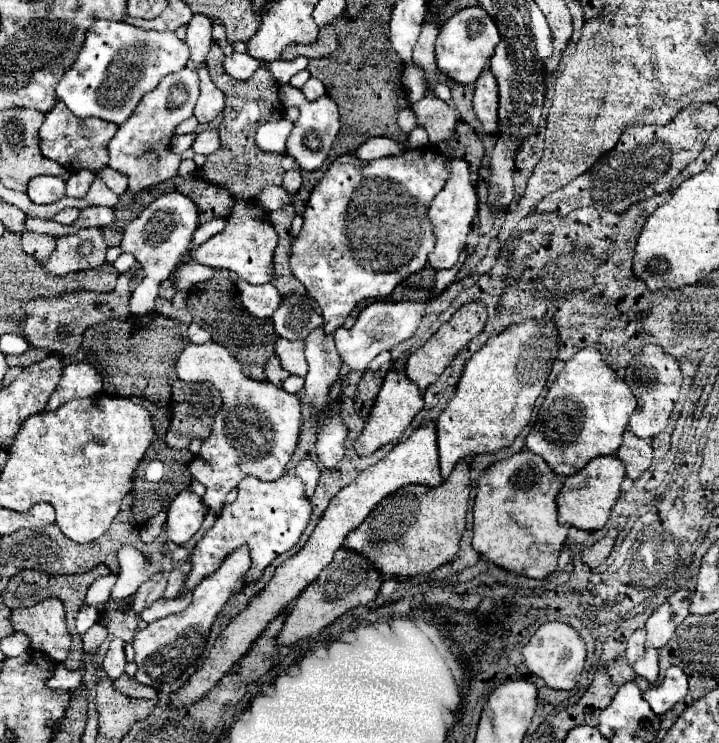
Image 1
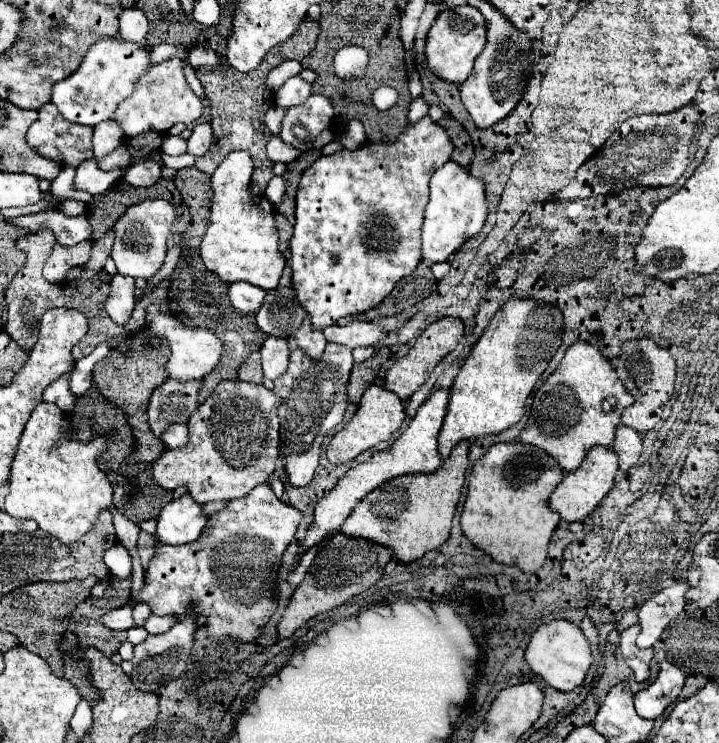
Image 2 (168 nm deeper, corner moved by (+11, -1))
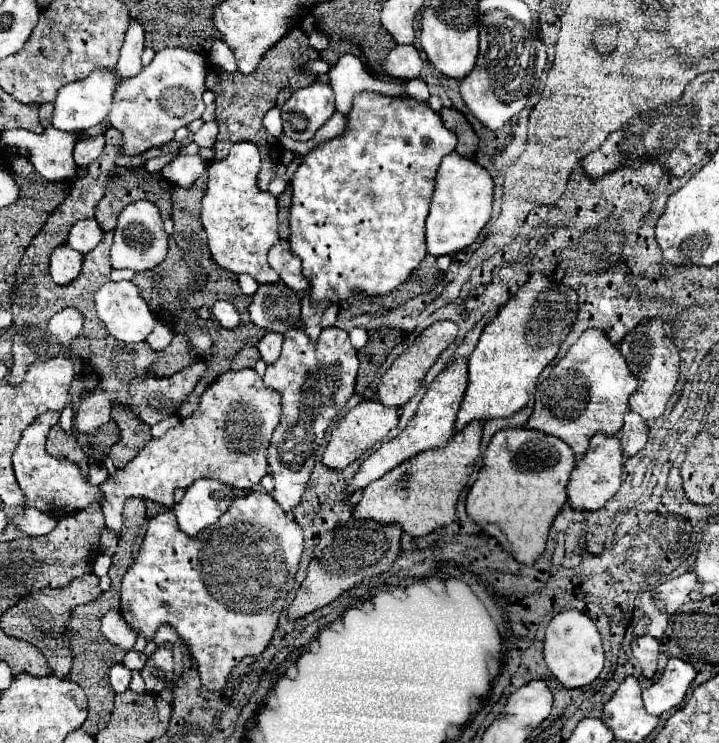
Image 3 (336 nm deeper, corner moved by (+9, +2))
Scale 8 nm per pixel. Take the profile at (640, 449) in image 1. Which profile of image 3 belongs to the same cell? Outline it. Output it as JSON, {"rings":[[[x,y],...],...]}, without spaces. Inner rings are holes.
{"rings":[[[633,412],[625,414],[625,424],[621,428],[621,444],[625,456],[635,456],[647,442],[647,424]]]}

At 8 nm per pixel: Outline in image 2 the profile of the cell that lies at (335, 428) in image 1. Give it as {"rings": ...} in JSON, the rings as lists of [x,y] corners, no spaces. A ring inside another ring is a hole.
{"rings":[[[327,343],[325,353],[319,359],[311,359],[303,349],[293,349],[287,371],[277,381],[273,381],[273,391],[283,399],[279,405],[279,437],[287,483],[291,487],[303,487],[311,481],[319,463],[323,439],[341,423],[347,409],[347,383],[351,367],[353,355],[351,349],[345,349],[345,345]]]}

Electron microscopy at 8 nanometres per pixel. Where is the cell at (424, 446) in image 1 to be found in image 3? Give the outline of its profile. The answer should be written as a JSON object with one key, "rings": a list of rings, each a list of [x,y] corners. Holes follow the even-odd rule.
{"rings":[[[459,360],[459,362],[453,362],[449,364],[435,380],[433,384],[429,386],[429,390],[425,392],[425,396],[421,398],[419,402],[419,408],[413,416],[413,420],[405,426],[405,430],[385,442],[381,448],[377,448],[369,458],[363,460],[361,468],[357,470],[357,474],[353,476],[353,480],[347,484],[347,494],[355,494],[359,490],[363,490],[365,486],[369,486],[371,482],[375,482],[377,478],[381,478],[385,472],[393,470],[395,466],[399,466],[401,462],[417,456],[419,452],[425,452],[425,450],[433,450],[433,448],[443,448],[449,438],[453,436],[453,422],[455,422],[455,416],[459,412],[459,404],[463,400],[463,394],[465,394],[465,386],[467,386],[467,360]]]}

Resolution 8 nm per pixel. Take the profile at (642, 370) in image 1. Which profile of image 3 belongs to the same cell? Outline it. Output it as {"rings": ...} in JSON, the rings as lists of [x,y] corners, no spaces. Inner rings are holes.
{"rings":[[[653,318],[639,324],[631,334],[627,334],[627,338],[623,338],[623,342],[619,344],[619,350],[633,376],[639,380],[637,392],[629,398],[629,410],[639,414],[643,420],[657,420],[663,414],[665,404],[671,398],[675,382],[679,378],[677,346],[665,336],[663,322],[659,318]]]}

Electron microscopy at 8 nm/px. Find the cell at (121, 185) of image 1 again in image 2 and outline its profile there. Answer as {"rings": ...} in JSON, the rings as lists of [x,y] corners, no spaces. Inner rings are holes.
{"rings":[[[143,159],[141,163],[129,167],[123,179],[135,187],[149,187],[157,183],[157,179],[161,177],[161,169],[163,169],[161,163],[155,163],[153,159]]]}

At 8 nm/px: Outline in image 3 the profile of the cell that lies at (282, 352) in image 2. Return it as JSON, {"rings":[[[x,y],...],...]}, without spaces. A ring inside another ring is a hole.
{"rings":[[[269,332],[261,338],[261,342],[257,344],[259,352],[261,352],[261,358],[265,364],[273,364],[279,354],[281,354],[281,346],[283,346],[283,334],[275,334],[275,332]]]}

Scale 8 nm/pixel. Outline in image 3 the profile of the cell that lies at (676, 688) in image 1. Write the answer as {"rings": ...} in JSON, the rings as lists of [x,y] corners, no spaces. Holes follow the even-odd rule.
{"rings":[[[671,658],[671,660],[667,662],[665,670],[663,670],[663,676],[661,676],[651,688],[645,688],[645,690],[643,690],[645,710],[647,710],[649,714],[659,716],[659,714],[663,714],[663,712],[667,712],[667,710],[679,706],[679,704],[683,702],[683,698],[685,698],[685,694],[687,694],[687,688],[689,688],[689,684],[693,682],[693,678],[695,678],[695,668],[693,668],[691,664],[687,664],[687,662],[683,662],[683,660],[677,660],[677,658]]]}

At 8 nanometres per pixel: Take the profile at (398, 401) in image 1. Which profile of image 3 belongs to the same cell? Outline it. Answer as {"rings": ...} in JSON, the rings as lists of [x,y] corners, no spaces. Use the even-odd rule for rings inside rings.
{"rings":[[[363,400],[353,410],[349,410],[333,428],[327,450],[323,452],[323,464],[329,468],[345,468],[361,454],[373,448],[375,442],[383,440],[391,428],[399,424],[399,408],[383,406],[377,400]]]}

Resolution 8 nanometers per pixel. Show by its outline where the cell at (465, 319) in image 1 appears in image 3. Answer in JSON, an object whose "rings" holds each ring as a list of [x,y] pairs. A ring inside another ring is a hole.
{"rings":[[[441,320],[441,322],[435,322],[431,324],[427,330],[423,330],[417,340],[393,362],[393,366],[383,374],[381,382],[379,382],[379,402],[383,402],[385,406],[403,406],[405,402],[409,402],[421,388],[421,382],[427,374],[427,370],[435,364],[435,360],[439,358],[439,354],[455,342],[457,338],[457,332],[459,332],[459,326],[451,320]]]}

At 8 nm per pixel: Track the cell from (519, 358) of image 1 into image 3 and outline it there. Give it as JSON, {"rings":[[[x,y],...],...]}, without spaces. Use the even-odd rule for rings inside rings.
{"rings":[[[533,274],[517,294],[485,326],[475,352],[469,358],[469,384],[461,410],[455,420],[455,432],[471,420],[511,418],[529,402],[541,370],[557,356],[561,342],[571,332],[577,318],[577,294],[551,282],[545,274]]]}

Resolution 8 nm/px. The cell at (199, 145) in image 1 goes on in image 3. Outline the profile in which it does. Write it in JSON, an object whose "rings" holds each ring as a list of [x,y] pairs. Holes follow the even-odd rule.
{"rings":[[[205,122],[205,124],[193,134],[193,142],[195,142],[199,148],[213,146],[213,144],[215,144],[215,138],[217,138],[217,124],[215,124],[215,122]]]}

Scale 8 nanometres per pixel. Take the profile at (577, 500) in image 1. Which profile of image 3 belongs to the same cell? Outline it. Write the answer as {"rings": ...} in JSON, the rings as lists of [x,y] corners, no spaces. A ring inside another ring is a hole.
{"rings":[[[595,434],[589,440],[589,448],[577,460],[577,466],[571,472],[571,478],[567,484],[567,502],[571,504],[571,508],[575,508],[575,510],[599,510],[601,506],[605,506],[605,502],[621,486],[621,470],[623,470],[621,456],[623,456],[623,450],[621,450],[621,442],[617,436]]]}

